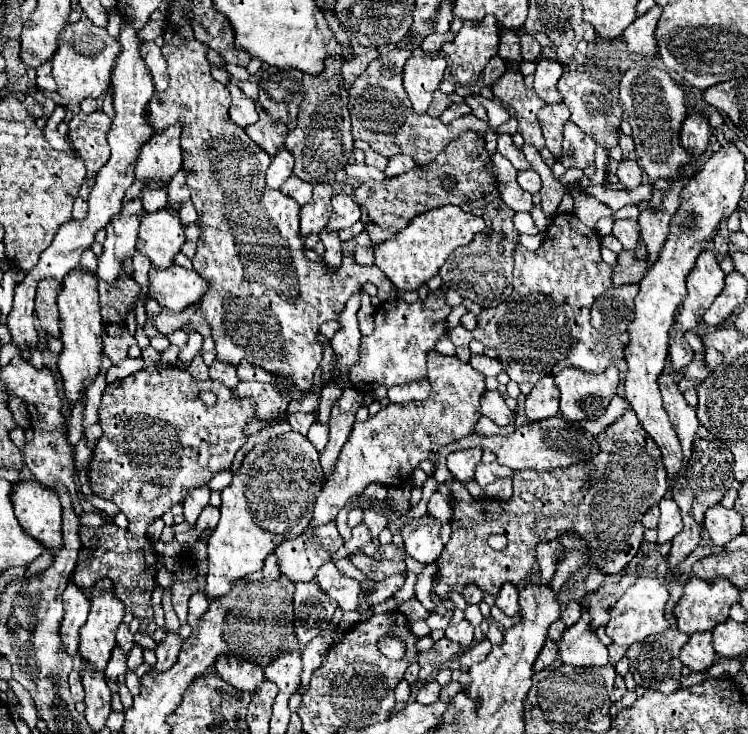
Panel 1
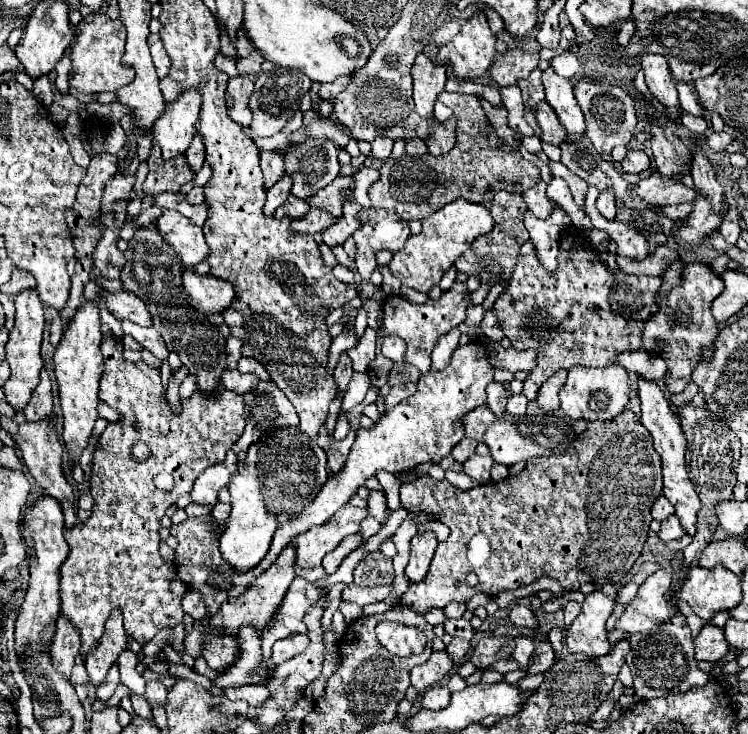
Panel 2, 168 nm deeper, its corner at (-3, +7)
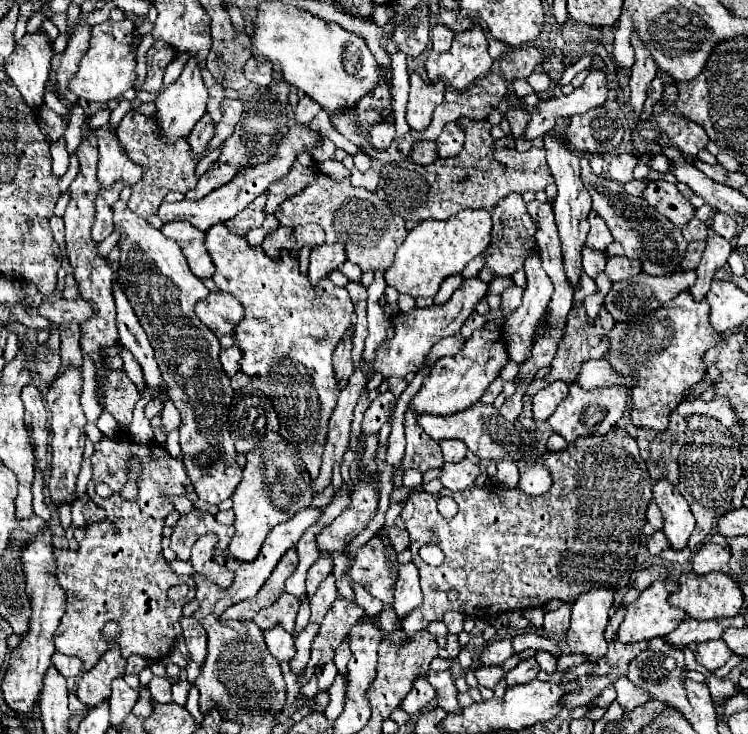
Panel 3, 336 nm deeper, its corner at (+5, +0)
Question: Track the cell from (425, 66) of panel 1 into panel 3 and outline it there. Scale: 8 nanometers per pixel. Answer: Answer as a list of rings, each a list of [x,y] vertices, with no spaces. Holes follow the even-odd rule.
[[[409,74],[411,90],[407,102],[407,122],[413,130],[425,130],[431,122],[433,110],[443,102],[445,84],[425,82],[419,74]]]

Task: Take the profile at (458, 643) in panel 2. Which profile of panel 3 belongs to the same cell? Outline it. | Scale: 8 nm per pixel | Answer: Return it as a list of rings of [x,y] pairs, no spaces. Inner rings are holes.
[[[451,668],[441,670],[437,674],[429,674],[427,678],[437,690],[437,706],[441,706],[445,712],[457,712],[461,706],[457,704],[457,688],[451,678]]]

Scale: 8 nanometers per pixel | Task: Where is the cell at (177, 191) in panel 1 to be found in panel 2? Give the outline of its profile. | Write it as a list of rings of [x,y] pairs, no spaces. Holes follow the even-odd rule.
[[[195,135],[191,141],[191,147],[187,149],[187,163],[193,171],[199,171],[205,163],[205,147],[203,147],[203,135]]]

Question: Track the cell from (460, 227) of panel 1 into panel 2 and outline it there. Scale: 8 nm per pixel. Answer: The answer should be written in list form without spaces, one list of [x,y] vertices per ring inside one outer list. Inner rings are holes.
[[[455,199],[447,203],[421,223],[423,231],[419,235],[411,235],[407,239],[405,249],[393,253],[393,259],[389,263],[391,273],[403,285],[417,289],[421,293],[429,293],[435,285],[439,285],[443,273],[453,267],[455,259],[459,259],[459,255],[463,255],[477,237],[487,235],[493,229],[493,217],[489,209],[485,205],[469,203],[465,199]]]

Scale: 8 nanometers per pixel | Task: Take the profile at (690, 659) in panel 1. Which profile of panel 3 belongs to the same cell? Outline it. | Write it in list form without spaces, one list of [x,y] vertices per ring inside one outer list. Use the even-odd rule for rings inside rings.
[[[707,640],[697,644],[695,658],[703,668],[715,670],[731,658],[731,650],[727,650],[727,644],[723,640]]]

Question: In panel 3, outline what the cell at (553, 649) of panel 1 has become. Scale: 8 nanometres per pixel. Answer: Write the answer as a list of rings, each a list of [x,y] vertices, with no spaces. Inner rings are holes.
[[[531,656],[531,658],[525,658],[517,664],[517,668],[509,670],[505,674],[505,680],[507,680],[507,686],[513,686],[513,684],[529,684],[531,680],[537,678],[537,672],[539,672],[539,664],[537,660]]]

